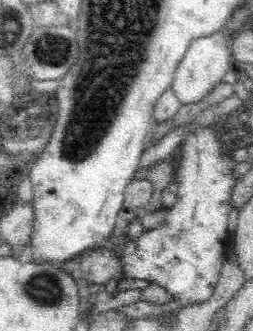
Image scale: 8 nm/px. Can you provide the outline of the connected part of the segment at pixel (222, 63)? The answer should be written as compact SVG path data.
M222 29L214 32L214 35L198 38L189 45L182 61L176 66L171 85L172 91L176 93L181 104L198 102L223 80L226 72L234 65L231 55L231 39L231 37L226 37Z

